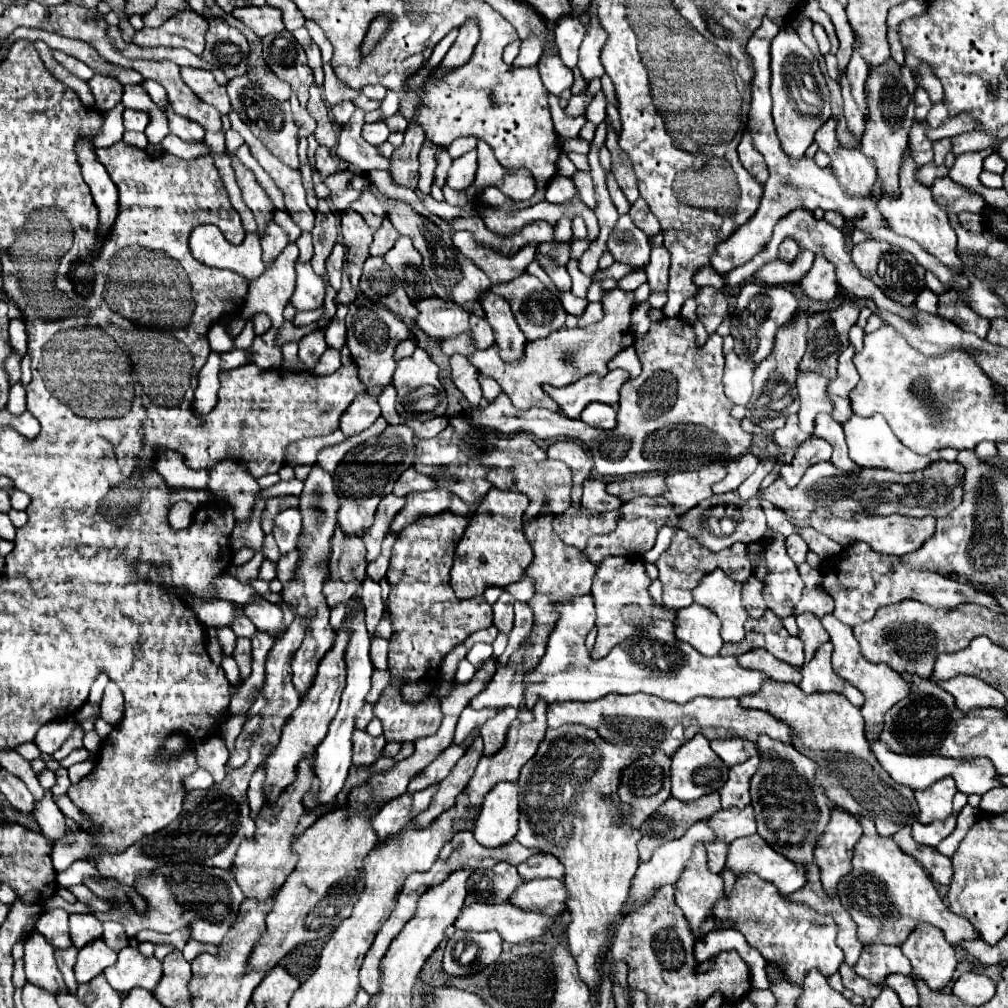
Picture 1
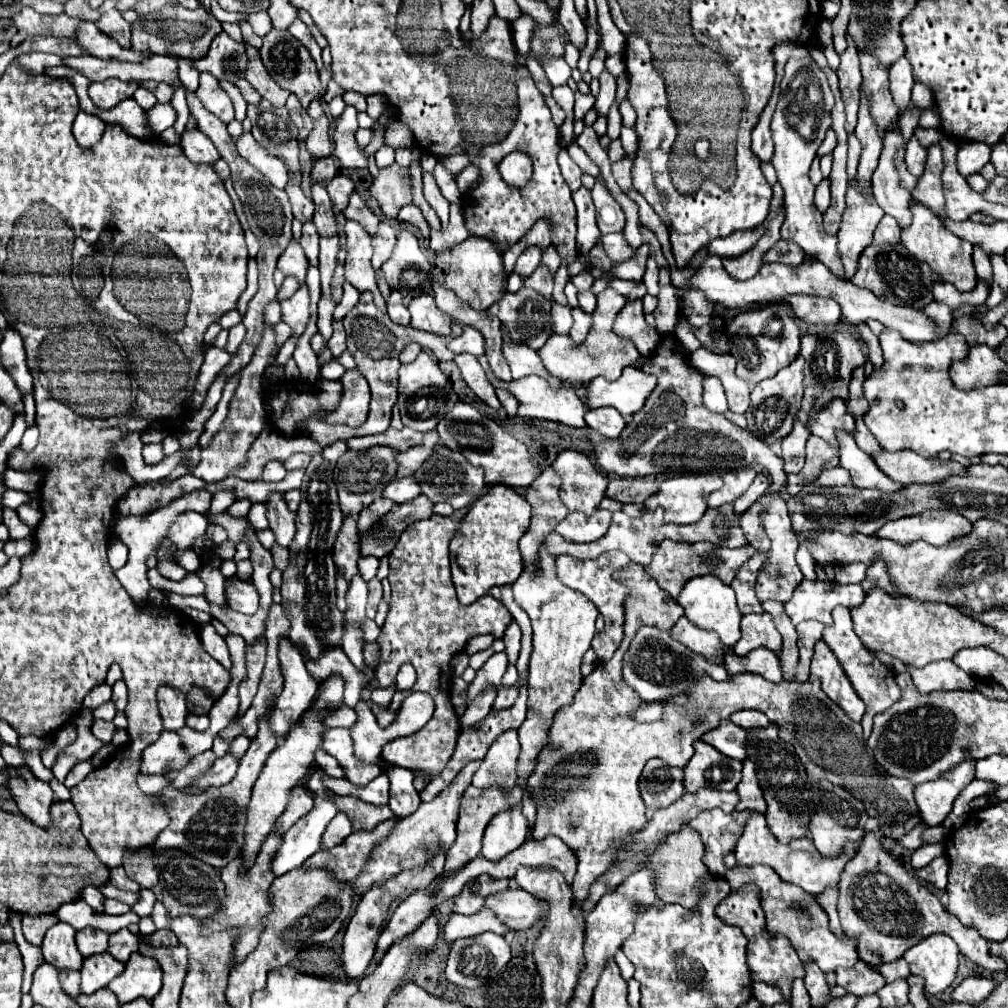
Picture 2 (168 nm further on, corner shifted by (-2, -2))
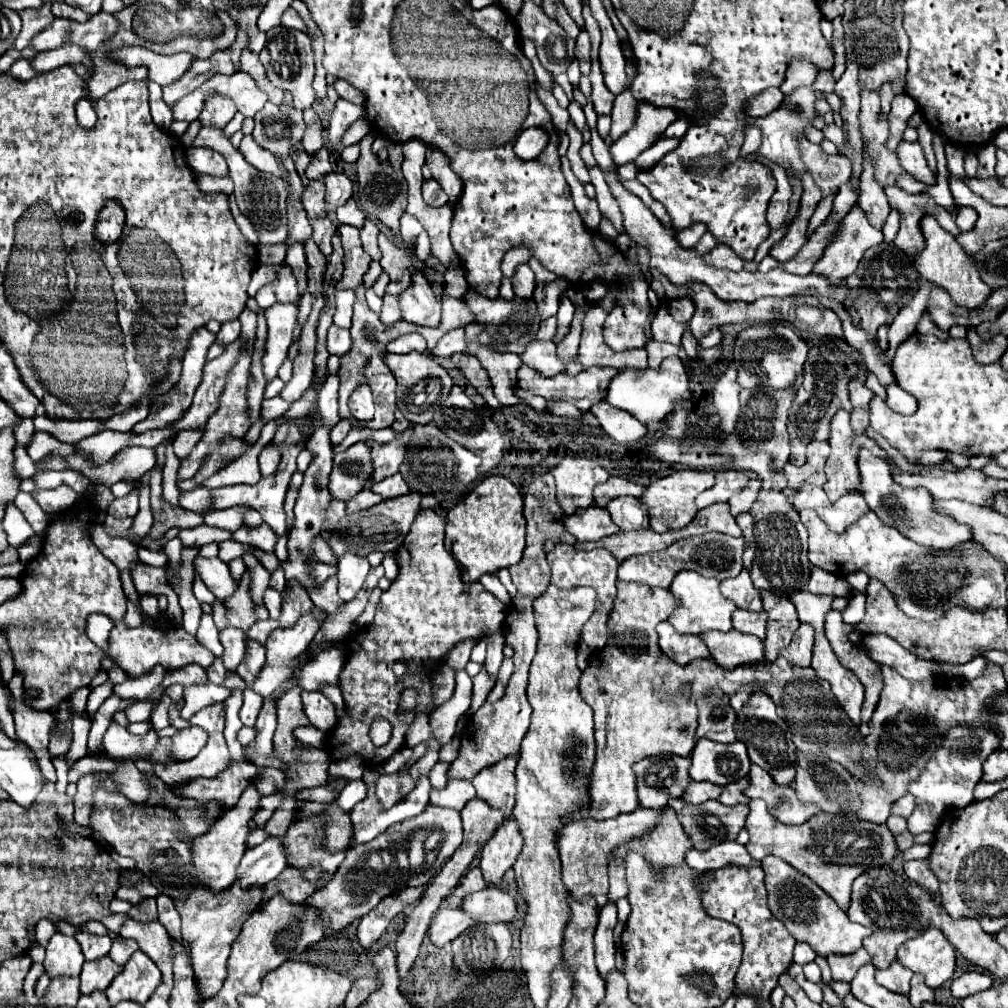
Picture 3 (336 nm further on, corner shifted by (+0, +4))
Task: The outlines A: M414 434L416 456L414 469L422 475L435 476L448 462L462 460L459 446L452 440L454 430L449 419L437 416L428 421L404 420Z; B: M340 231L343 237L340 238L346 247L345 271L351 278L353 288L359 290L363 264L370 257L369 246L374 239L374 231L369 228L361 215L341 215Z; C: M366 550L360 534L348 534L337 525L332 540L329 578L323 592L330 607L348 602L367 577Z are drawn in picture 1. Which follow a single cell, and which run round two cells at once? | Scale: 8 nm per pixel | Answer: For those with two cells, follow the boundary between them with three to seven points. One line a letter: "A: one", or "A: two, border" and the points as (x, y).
A: two, border (449, 426), (446, 426), (430, 438), (417, 437), (415, 439)
B: one
C: one

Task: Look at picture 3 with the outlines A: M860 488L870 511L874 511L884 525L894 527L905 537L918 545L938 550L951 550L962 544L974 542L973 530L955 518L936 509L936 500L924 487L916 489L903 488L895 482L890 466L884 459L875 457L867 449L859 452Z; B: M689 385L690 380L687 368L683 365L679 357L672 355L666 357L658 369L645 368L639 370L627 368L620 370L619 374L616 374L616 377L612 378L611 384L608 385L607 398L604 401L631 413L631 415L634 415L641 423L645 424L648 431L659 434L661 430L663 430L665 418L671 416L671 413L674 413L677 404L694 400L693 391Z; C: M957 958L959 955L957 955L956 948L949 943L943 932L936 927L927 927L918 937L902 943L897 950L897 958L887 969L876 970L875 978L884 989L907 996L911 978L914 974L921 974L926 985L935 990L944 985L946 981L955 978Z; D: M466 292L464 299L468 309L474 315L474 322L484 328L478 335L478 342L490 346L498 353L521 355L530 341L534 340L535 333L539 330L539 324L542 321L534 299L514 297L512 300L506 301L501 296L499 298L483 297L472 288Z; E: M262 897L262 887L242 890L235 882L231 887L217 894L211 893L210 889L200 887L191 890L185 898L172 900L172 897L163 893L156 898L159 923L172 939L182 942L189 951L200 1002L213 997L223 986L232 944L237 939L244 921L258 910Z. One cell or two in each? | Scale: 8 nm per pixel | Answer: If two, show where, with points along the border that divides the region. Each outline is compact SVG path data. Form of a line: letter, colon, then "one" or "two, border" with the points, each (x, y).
A: one
B: one
C: two, border (895, 958), (905, 966), (914, 973)
D: one
E: two, border (174, 900), (174, 907), (179, 915), (180, 935), (189, 947), (189, 950)

